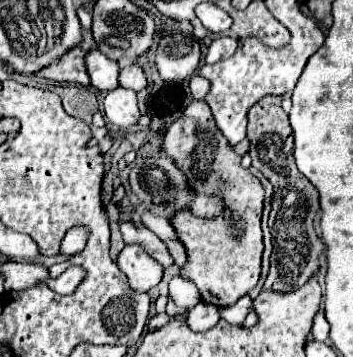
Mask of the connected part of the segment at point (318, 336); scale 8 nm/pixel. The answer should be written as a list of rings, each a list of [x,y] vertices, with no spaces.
[[[320,309],[320,311],[316,313],[316,317],[314,317],[312,337],[314,337],[316,341],[326,341],[326,339],[328,339],[328,321],[326,321],[326,317],[324,317],[322,309]]]

